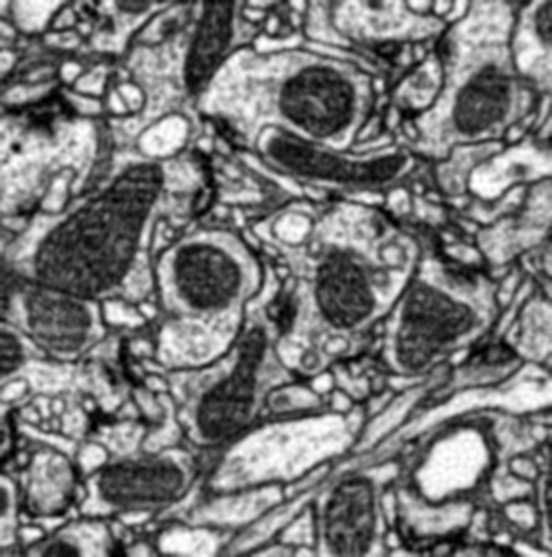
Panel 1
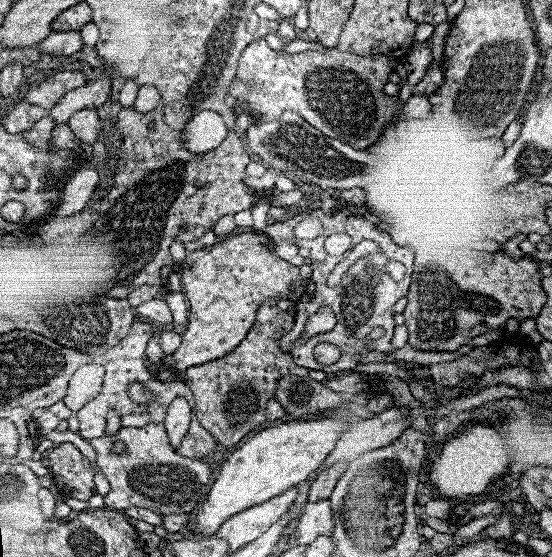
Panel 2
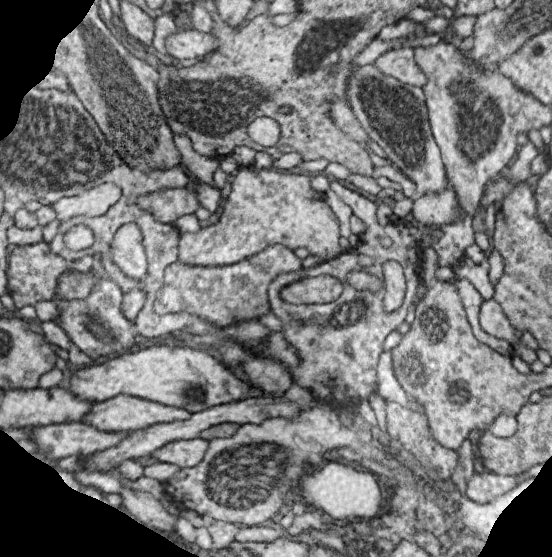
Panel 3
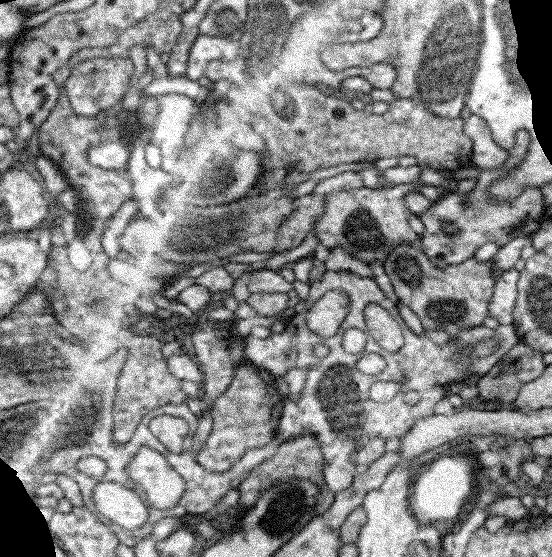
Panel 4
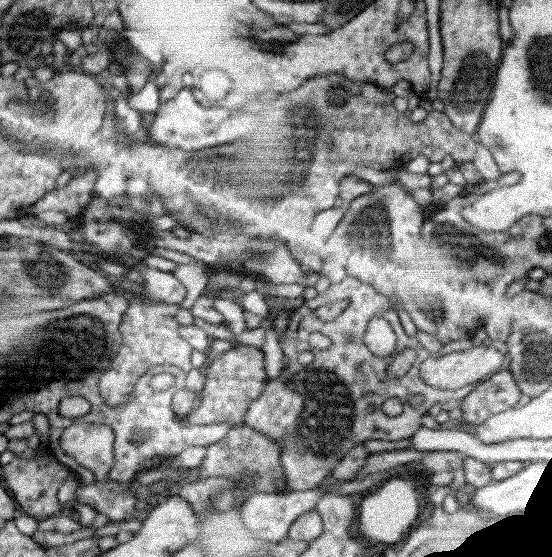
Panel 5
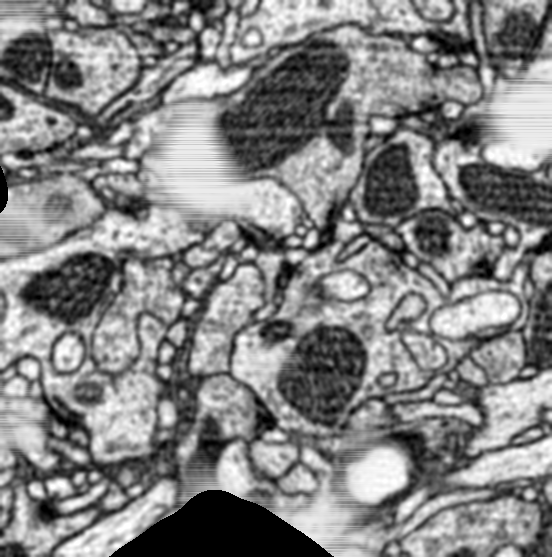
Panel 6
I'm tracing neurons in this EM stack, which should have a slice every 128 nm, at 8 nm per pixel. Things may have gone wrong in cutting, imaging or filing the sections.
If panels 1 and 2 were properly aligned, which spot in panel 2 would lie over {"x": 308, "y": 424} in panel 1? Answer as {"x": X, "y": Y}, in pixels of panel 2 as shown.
{"x": 327, "y": 414}

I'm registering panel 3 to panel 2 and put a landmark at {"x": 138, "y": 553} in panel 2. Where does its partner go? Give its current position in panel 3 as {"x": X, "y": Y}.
{"x": 41, "y": 374}

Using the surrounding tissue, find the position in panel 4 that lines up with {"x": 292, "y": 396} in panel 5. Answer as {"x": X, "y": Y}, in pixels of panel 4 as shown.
{"x": 307, "y": 409}

